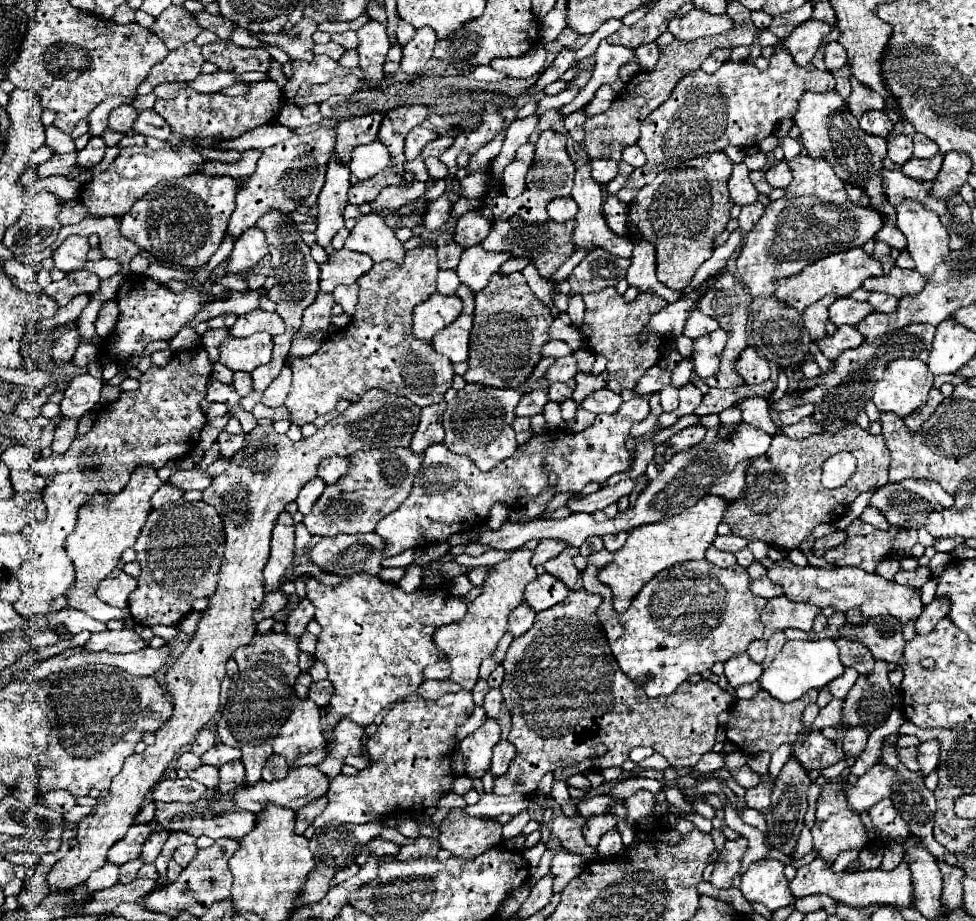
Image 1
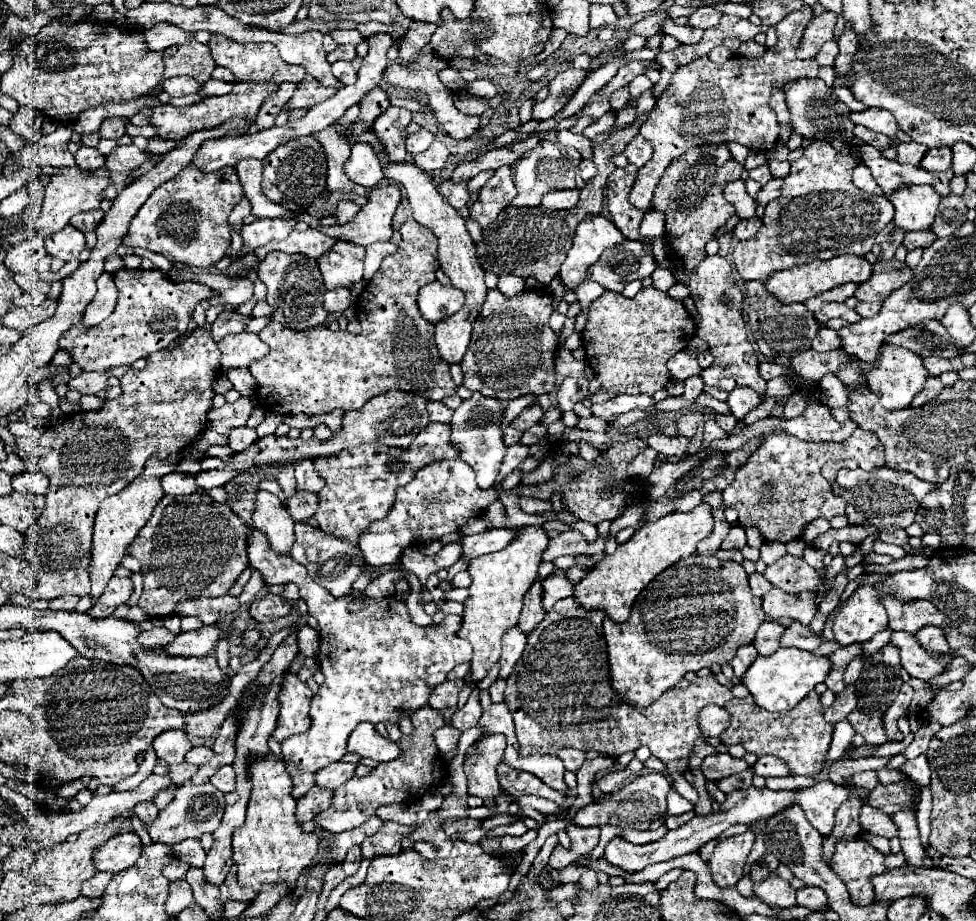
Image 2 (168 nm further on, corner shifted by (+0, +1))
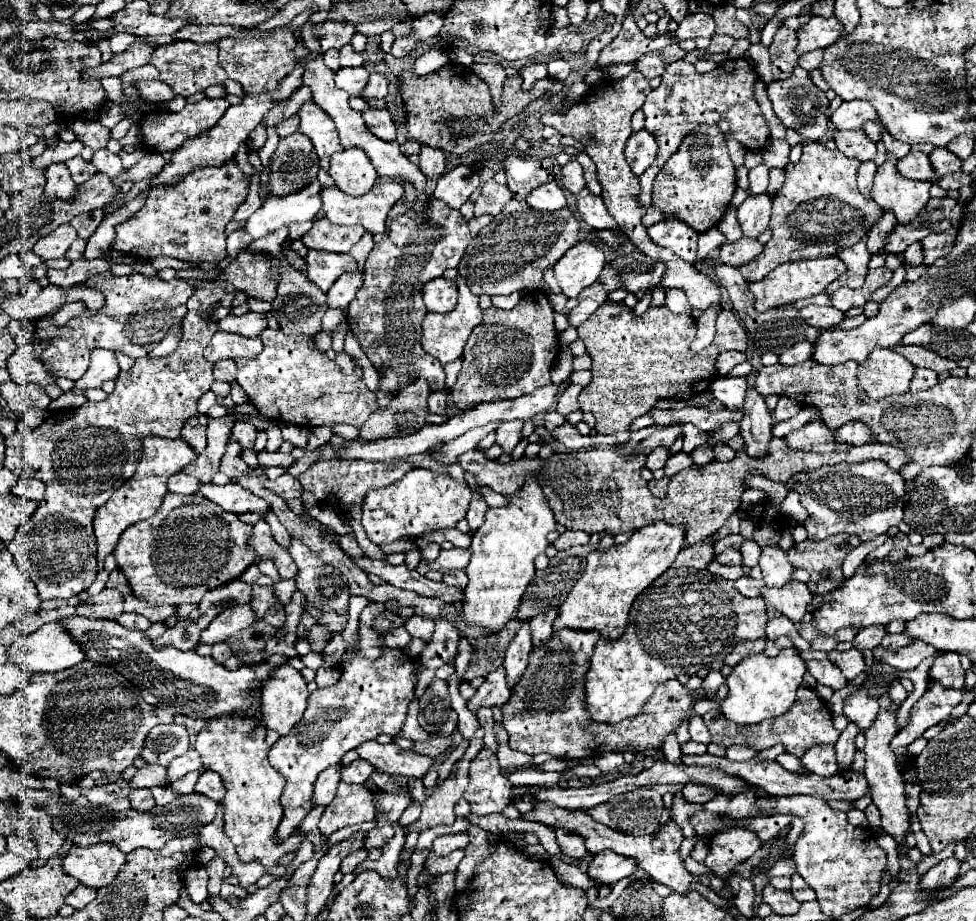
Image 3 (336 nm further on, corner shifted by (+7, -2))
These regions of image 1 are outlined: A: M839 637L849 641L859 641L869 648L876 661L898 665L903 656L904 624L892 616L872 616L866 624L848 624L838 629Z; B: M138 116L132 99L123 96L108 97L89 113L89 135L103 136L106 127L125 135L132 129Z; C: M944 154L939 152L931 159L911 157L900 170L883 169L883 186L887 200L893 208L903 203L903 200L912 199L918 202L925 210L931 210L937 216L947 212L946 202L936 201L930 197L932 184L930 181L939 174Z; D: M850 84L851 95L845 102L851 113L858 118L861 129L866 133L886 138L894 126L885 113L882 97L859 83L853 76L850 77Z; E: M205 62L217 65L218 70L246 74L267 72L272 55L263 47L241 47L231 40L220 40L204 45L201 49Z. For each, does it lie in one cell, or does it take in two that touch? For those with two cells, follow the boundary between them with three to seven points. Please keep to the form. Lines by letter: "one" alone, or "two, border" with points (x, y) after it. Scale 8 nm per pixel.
A: one
B: two, border (131, 104), (119, 104), (108, 115), (107, 126)
C: two, border (900, 169), (907, 176), (929, 182)
D: two, border (882, 107), (868, 107), (860, 115), (860, 118)
E: one

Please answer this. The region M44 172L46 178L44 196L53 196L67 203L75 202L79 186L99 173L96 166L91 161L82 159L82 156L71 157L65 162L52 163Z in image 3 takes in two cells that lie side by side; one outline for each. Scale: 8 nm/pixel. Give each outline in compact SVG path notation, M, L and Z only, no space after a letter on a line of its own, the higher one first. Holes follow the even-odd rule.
M82 156L71 157L71 159L65 161L65 165L72 174L73 181L79 186L90 179L90 177L96 175L96 173L99 173L96 170L96 166L91 161L82 159Z
M57 162L49 165L44 170L46 184L44 185L44 196L53 196L61 202L73 203L79 194L79 185L72 179L65 162Z

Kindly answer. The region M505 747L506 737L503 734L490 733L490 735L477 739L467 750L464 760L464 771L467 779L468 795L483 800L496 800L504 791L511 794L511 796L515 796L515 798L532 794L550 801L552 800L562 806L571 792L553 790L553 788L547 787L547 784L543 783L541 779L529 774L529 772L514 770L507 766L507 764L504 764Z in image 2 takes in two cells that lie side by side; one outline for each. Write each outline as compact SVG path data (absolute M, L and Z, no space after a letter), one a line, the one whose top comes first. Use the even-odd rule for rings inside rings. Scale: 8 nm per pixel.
M503 734L477 739L467 750L464 771L467 779L468 795L483 800L496 800L503 793L498 780L498 766L504 762L506 737Z
M501 762L498 766L498 780L503 791L508 792L511 796L515 796L515 798L532 794L550 801L552 800L562 806L565 800L567 800L567 796L571 793L553 790L553 788L547 787L547 784L536 778L536 776L529 774L529 772L514 770L507 764L504 764L504 762Z

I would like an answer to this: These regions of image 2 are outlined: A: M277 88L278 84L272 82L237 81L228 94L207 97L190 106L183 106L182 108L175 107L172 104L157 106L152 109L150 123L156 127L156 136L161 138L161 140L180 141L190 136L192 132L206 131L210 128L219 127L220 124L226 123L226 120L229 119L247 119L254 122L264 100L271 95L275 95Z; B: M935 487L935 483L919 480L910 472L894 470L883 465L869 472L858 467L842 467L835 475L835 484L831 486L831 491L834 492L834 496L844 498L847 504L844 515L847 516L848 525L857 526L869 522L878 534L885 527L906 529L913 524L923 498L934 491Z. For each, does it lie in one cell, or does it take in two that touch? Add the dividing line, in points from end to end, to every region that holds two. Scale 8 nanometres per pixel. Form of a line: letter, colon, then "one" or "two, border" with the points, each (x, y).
A: one
B: one

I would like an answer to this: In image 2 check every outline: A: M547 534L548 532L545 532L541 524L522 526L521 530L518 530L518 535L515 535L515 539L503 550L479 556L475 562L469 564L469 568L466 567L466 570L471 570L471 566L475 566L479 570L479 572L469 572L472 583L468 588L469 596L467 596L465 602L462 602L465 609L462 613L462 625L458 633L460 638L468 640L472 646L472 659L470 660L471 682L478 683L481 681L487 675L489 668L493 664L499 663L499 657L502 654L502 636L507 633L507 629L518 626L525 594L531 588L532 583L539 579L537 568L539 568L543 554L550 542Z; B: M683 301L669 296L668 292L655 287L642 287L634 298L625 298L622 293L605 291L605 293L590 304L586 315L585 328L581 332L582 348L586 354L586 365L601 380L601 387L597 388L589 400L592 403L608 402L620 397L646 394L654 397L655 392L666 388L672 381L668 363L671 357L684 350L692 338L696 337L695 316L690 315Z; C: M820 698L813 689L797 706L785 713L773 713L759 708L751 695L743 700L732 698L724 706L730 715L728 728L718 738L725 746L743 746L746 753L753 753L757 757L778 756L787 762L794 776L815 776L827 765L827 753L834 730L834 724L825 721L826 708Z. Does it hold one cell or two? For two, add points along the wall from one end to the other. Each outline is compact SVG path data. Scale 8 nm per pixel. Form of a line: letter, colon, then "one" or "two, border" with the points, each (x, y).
A: one
B: one
C: one

